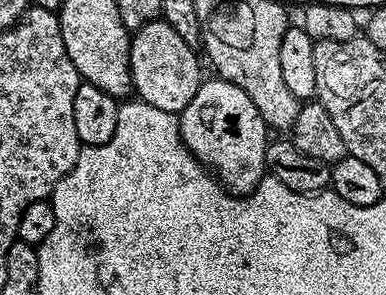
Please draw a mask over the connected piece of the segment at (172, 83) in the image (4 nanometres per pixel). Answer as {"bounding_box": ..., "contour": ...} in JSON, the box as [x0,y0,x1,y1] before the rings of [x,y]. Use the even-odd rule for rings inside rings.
{"bounding_box":[130,21,204,115],"contour":[[[162,21],[148,22],[133,31],[130,39],[130,81],[133,93],[141,101],[164,112],[181,115],[192,96],[196,96],[202,87],[204,75],[193,48],[182,39],[183,31],[170,22]]]}

